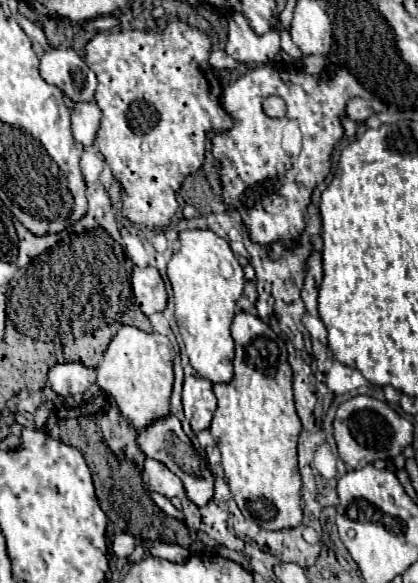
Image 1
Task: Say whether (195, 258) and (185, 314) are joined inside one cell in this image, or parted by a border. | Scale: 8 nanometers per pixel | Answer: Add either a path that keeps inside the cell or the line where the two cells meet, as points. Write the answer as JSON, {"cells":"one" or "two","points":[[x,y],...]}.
{"cells":"one","points":[[188,286]]}

